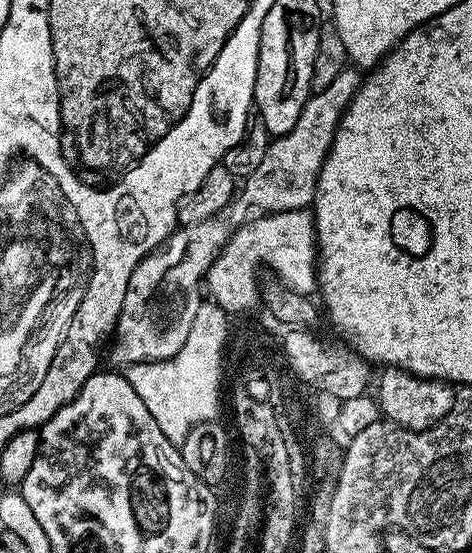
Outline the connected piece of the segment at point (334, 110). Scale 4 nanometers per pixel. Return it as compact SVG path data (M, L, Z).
M348 67L344 71L340 71L340 75L336 75L336 79L332 79L332 83L328 83L328 87L311 92L310 98L306 100L304 111L300 111L300 119L296 119L296 127L292 127L292 131L288 131L283 137L271 140L268 151L264 155L264 163L260 163L260 167L256 167L254 174L241 182L236 199L230 202L230 206L226 210L217 213L210 219L204 219L200 223L175 228L163 245L153 249L138 264L136 271L132 271L132 279L128 283L128 291L124 295L124 307L120 311L118 325L112 334L114 346L110 349L110 361L114 365L111 366L125 367L141 361L163 361L176 355L176 351L180 351L180 347L184 347L184 343L192 331L192 323L196 323L196 311L200 311L200 307L204 303L206 273L212 267L213 261L217 259L218 253L228 243L230 234L234 232L235 228L257 213L276 213L313 206L314 192L318 186L318 176L322 170L322 164L332 147L340 119L350 106L350 100L357 93L359 84L359 70Z

